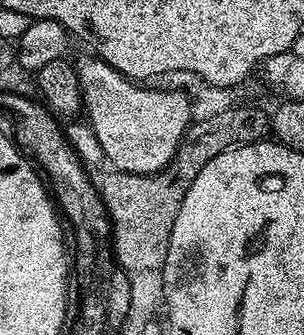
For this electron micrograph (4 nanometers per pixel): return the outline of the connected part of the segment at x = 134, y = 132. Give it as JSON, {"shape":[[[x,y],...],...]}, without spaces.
{"shape":[[[97,55],[82,57],[74,65],[79,81],[80,103],[88,115],[87,122],[103,149],[105,160],[115,170],[148,175],[166,167],[183,143],[194,119],[193,102],[174,89],[148,89],[146,85],[125,78],[120,71]]]}

